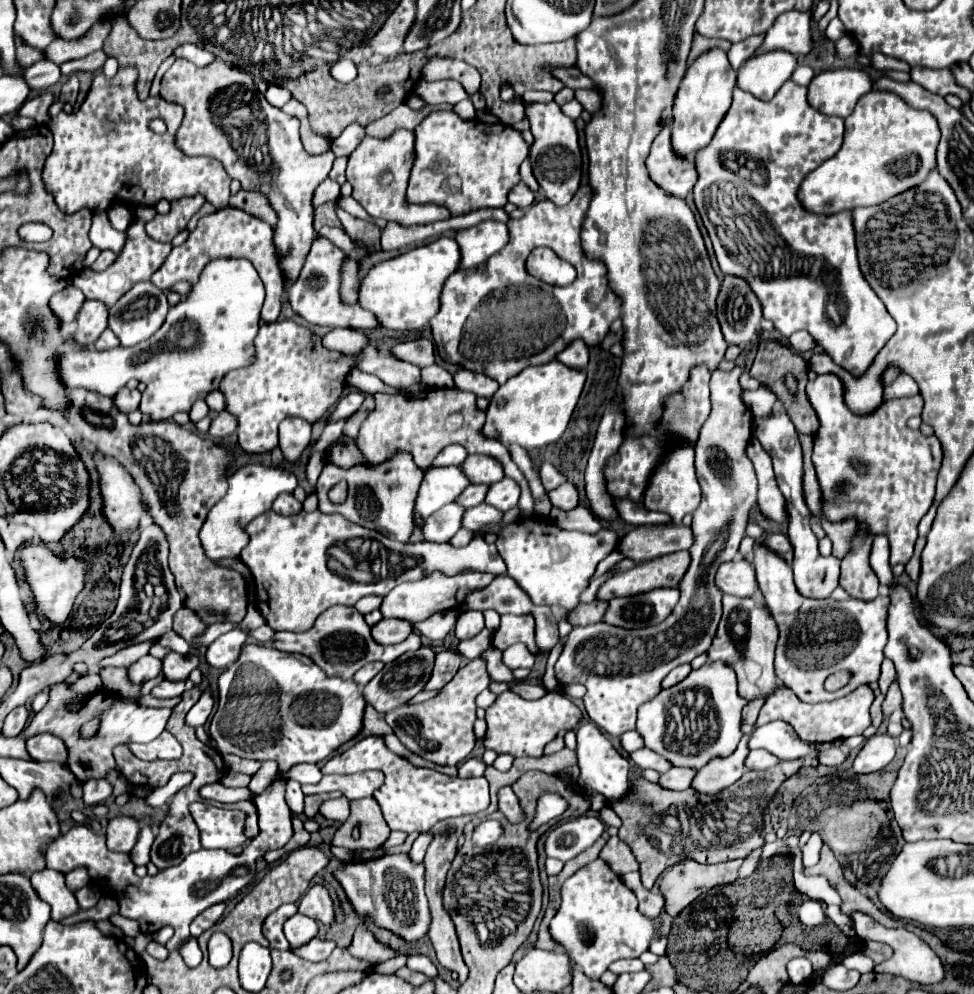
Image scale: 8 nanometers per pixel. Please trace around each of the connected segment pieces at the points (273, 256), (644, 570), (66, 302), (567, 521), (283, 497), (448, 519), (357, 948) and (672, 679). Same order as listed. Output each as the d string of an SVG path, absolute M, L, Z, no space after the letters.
M224 208L212 216L202 218L198 222L198 228L190 234L190 238L182 246L174 248L170 252L170 256L166 258L166 262L162 264L162 268L158 272L154 272L152 282L162 290L166 290L172 284L182 282L182 280L196 284L204 266L216 258L248 258L254 264L254 268L258 270L258 274L266 286L262 320L276 322L280 316L284 294L286 294L286 278L284 278L284 272L280 268L280 258L278 258L278 250L274 246L272 228L254 216L240 212L238 208Z
M672 552L644 564L634 566L632 570L618 572L612 576L598 592L600 600L612 600L618 596L632 596L648 592L652 588L676 588L688 570L690 552Z
M68 286L62 292L52 296L50 308L60 318L64 336L72 336L72 332L76 330L76 316L80 312L84 300L86 300L84 294L76 286Z
M576 506L570 512L562 512L558 508L552 508L550 518L564 530L580 530L580 532L598 532L602 528L602 522L598 516L588 510L586 506Z
M280 494L276 500L274 500L274 504L272 504L272 510L276 510L276 512L280 512L280 514L296 514L296 512L300 512L302 510L302 504L292 496L292 494Z
M452 502L444 508L440 508L438 512L434 512L430 518L426 518L424 524L424 538L428 542L448 542L460 528L460 520L464 516L464 506Z
M360 924L356 928L354 940L352 940L348 950L350 950L352 956L362 958L362 960L366 960L370 964L378 964L378 962L384 962L384 960L388 960L392 956L398 956L398 952L394 952L394 950L386 948L384 944L380 944L364 924Z
M680 664L678 668L674 668L666 678L664 678L664 682L662 682L662 688L670 688L670 686L674 686L674 684L678 684L680 680L684 680L688 674L690 674L690 664Z

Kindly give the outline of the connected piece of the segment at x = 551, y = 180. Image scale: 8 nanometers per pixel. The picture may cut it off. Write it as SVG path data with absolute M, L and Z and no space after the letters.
M556 102L526 106L526 118L530 120L532 126L530 130L536 136L536 142L530 148L534 176L544 196L556 206L564 206L576 194L576 188L580 186L580 178L582 178L582 152L578 144L576 124L560 110Z

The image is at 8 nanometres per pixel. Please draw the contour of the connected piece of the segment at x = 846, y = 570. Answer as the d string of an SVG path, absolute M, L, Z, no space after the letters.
M856 524L856 532L850 540L850 550L842 558L842 574L840 586L852 596L860 600L872 600L878 596L878 578L870 568L870 546L872 532L868 532L866 524Z

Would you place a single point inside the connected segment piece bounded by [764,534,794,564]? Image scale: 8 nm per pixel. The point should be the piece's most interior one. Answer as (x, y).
(779, 543)

